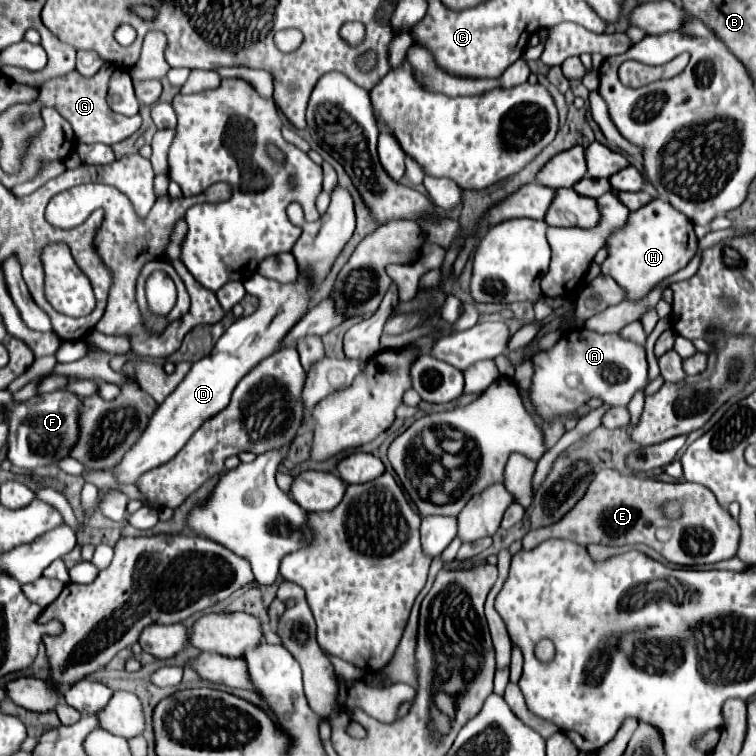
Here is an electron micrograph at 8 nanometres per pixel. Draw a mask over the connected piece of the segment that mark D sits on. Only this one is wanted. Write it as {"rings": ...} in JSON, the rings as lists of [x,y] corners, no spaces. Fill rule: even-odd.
{"rings":[[[254,274],[244,282],[244,288],[248,294],[260,300],[258,310],[250,316],[238,318],[216,342],[210,356],[192,364],[184,382],[178,384],[178,388],[154,410],[146,430],[112,472],[118,484],[136,484],[144,472],[174,458],[204,420],[216,416],[228,406],[232,390],[244,378],[244,374],[268,358],[278,348],[278,342],[282,342],[286,330],[290,330],[290,326],[294,326],[294,322],[298,322],[298,318],[302,318],[302,314],[308,310],[310,286],[302,282],[302,276],[294,284],[280,284]]]}

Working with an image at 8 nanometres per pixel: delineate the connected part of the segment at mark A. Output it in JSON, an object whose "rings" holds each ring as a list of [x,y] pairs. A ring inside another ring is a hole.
{"rings":[[[586,328],[570,330],[562,334],[554,348],[536,352],[532,360],[534,378],[530,398],[544,418],[570,414],[590,398],[600,398],[608,406],[626,408],[632,396],[648,384],[648,362],[644,348],[622,340],[618,334],[594,334]]]}

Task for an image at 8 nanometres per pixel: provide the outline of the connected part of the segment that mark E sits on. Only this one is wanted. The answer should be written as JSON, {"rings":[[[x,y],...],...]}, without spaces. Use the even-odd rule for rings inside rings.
{"rings":[[[600,470],[578,506],[574,506],[574,510],[566,514],[562,522],[546,526],[544,530],[530,530],[522,539],[522,548],[532,550],[548,538],[564,538],[584,548],[590,544],[646,544],[672,564],[700,566],[736,556],[740,544],[740,526],[730,512],[716,502],[716,496],[706,486],[690,482],[666,484],[652,478],[640,478],[636,474],[620,474],[618,470]],[[654,496],[678,498],[684,504],[684,518],[678,522],[668,522],[654,506]]]}

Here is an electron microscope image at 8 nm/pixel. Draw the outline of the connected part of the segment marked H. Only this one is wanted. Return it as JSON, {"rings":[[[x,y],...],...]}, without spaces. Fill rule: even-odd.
{"rings":[[[656,198],[642,206],[642,210],[630,212],[630,228],[626,226],[626,230],[618,230],[618,234],[610,236],[610,242],[606,242],[608,258],[602,264],[602,274],[618,280],[618,286],[626,292],[624,300],[640,302],[658,282],[682,270],[696,254],[696,246],[698,238],[692,222],[668,202]]]}

